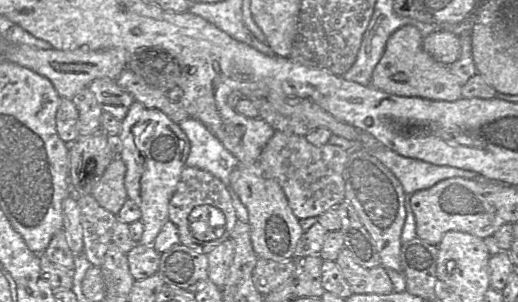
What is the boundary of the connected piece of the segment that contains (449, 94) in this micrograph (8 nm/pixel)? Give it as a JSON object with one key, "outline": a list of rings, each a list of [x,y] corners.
{"outline":[[[412,25],[397,29],[388,38],[384,54],[375,66],[370,85],[387,93],[430,100],[456,101],[462,98],[461,84],[448,66],[436,61],[423,48],[421,32]]]}

